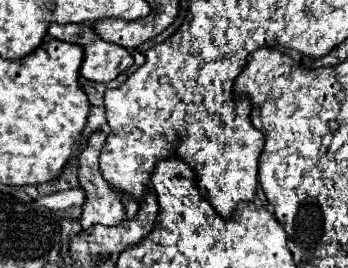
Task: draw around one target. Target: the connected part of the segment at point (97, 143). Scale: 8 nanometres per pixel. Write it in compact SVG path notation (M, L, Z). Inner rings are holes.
M94 132L88 140L88 146L82 150L82 154L78 156L78 180L80 180L80 186L86 194L86 200L84 200L84 206L82 206L82 216L80 216L80 224L84 230L88 230L90 226L94 224L104 224L104 226L116 226L120 222L124 222L128 218L126 214L126 208L124 208L124 196L120 192L116 192L114 186L110 186L104 178L102 178L102 172L100 172L100 166L98 166L98 156L100 156L100 150L106 142L106 134L102 132Z

